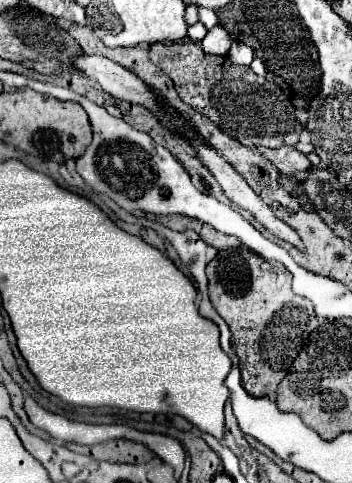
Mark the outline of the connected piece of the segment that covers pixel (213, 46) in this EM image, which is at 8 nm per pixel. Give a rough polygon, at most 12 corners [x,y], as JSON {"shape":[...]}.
{"shape":[[222,26],[202,40],[206,54],[228,54],[232,38]]}

